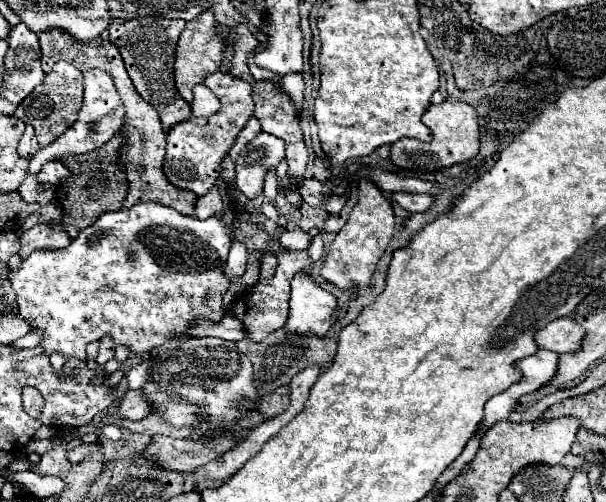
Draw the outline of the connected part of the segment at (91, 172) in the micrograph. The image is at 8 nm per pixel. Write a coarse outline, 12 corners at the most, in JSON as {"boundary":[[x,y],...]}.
{"boundary":[[124,137],[62,159],[62,227],[74,239],[120,211],[128,181],[116,163]]}

